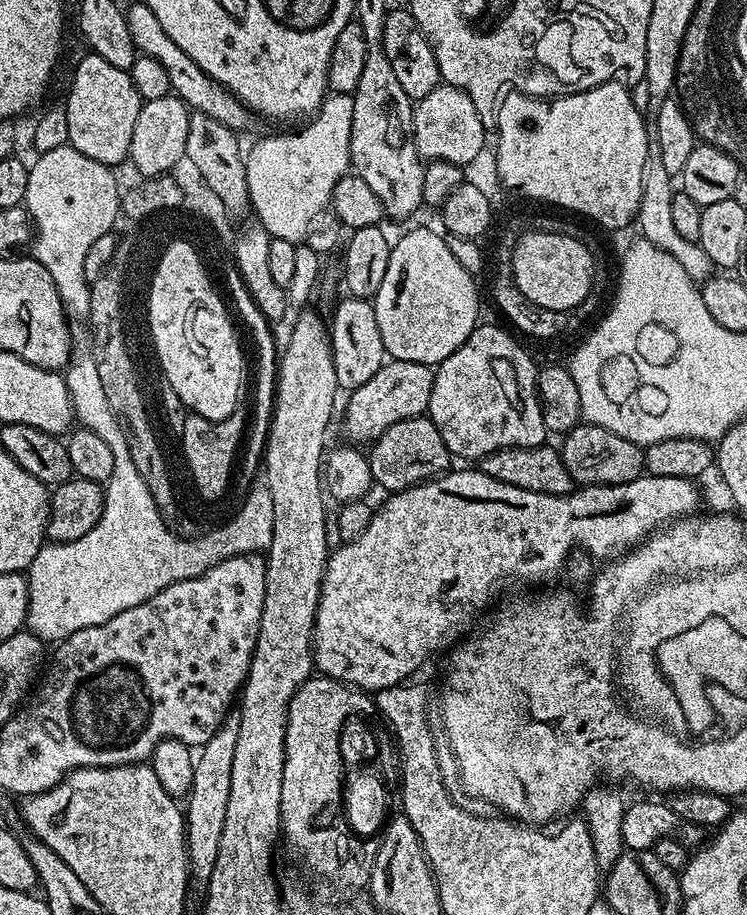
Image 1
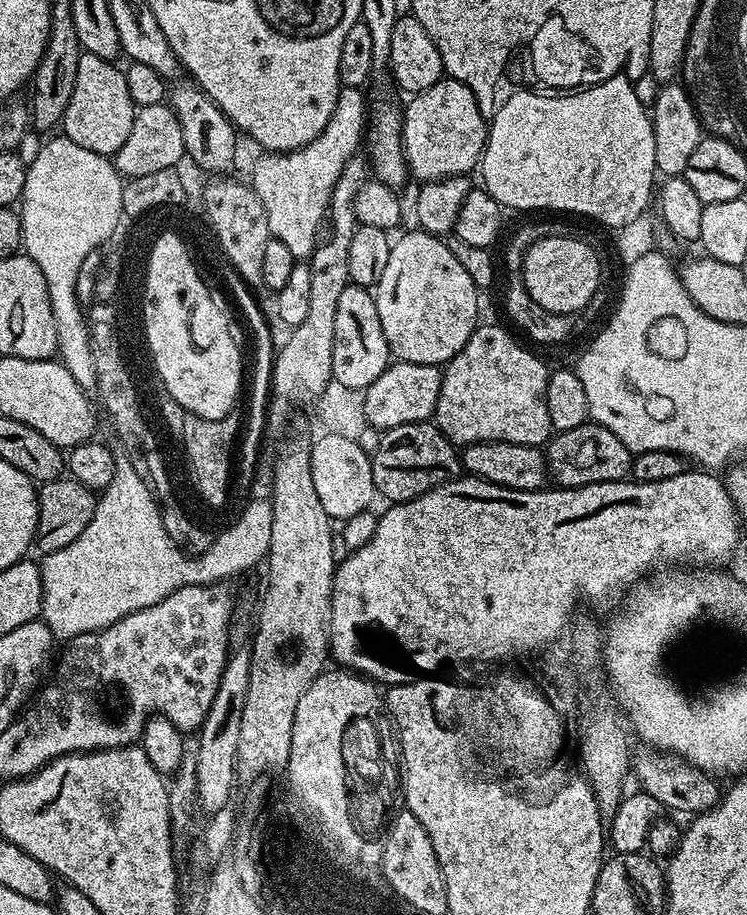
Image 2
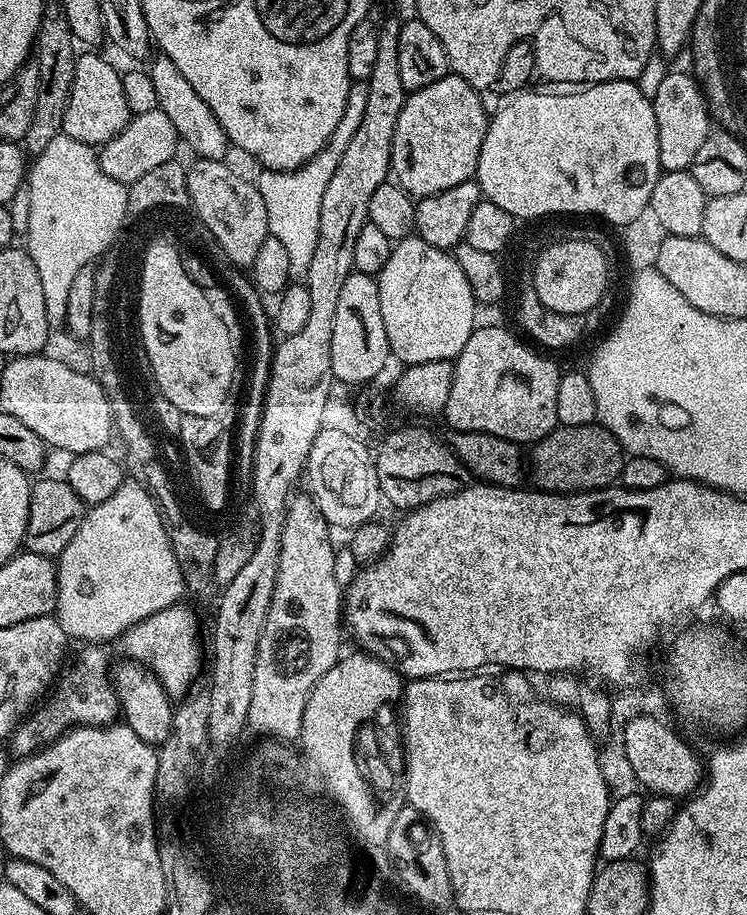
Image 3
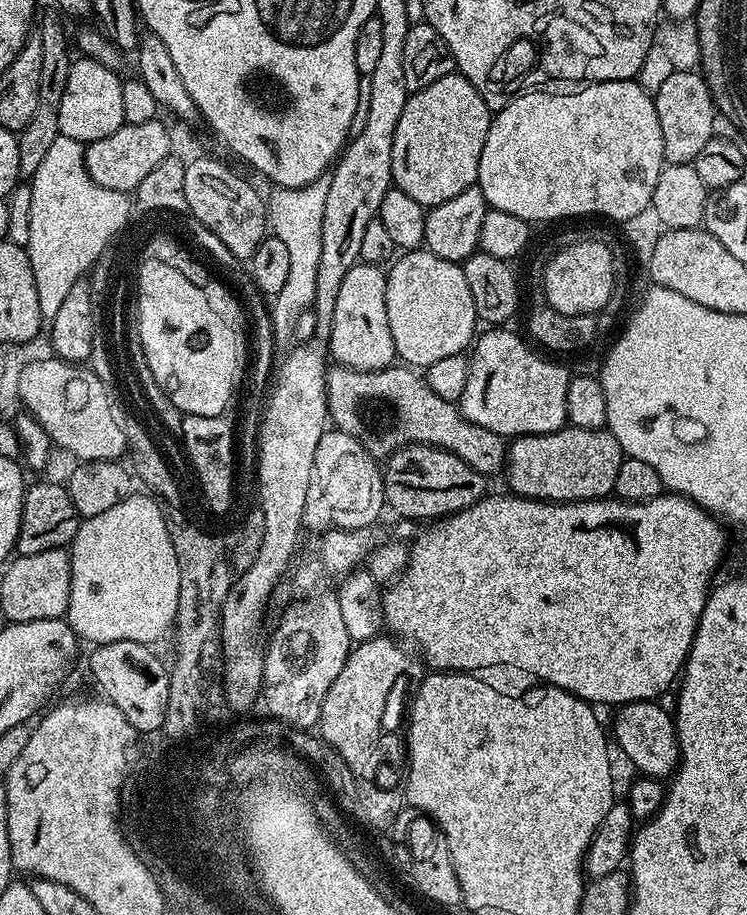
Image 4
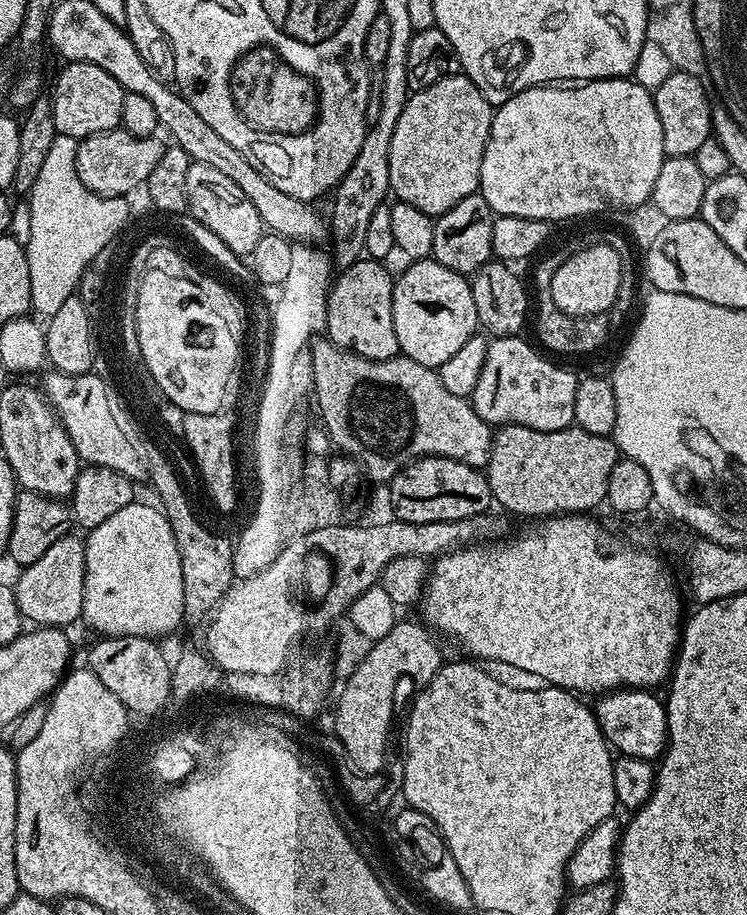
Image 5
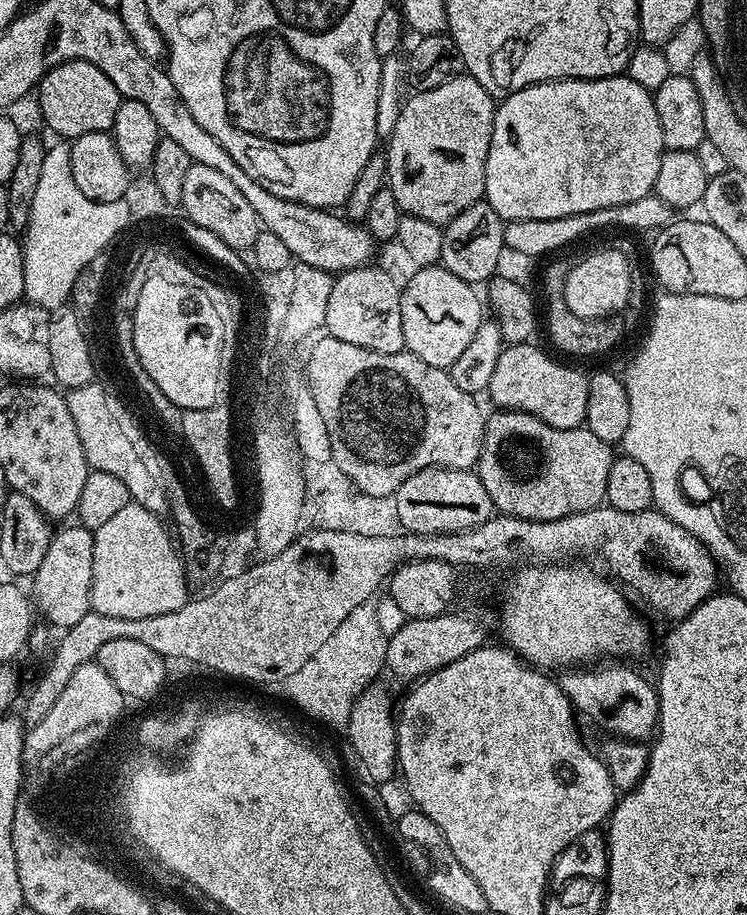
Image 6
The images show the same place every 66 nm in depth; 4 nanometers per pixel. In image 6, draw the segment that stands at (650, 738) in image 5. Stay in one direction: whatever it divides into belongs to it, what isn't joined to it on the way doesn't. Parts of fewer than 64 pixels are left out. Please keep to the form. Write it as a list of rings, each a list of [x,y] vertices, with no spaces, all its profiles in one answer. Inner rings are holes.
[[[604,662],[599,666],[576,666],[565,671],[558,683],[581,717],[589,716],[613,737],[644,742],[655,733],[660,723],[660,698],[653,681],[651,684],[646,677],[639,676],[634,669],[624,664],[627,663]]]

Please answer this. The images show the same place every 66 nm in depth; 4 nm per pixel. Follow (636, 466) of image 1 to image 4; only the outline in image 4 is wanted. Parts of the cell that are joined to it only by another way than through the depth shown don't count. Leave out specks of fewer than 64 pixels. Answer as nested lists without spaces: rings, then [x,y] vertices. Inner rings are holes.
[[[565,426],[556,432],[515,437],[508,444],[506,473],[508,472],[508,484],[512,487],[509,489],[527,500],[551,500],[558,504],[566,504],[569,500],[602,500],[615,493],[614,478],[618,478],[618,466],[622,466],[625,459],[612,432],[604,428]]]

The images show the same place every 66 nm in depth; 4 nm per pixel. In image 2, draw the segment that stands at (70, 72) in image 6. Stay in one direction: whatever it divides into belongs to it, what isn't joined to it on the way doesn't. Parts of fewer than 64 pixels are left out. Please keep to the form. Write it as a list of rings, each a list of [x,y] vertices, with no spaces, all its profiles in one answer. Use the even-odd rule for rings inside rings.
[[[81,51],[78,58],[78,79],[74,81],[74,94],[70,94],[70,106],[62,121],[63,135],[70,137],[78,146],[94,150],[94,154],[115,157],[117,150],[126,142],[130,126],[134,126],[137,106],[130,98],[123,71],[111,60],[103,60],[94,54]]]

